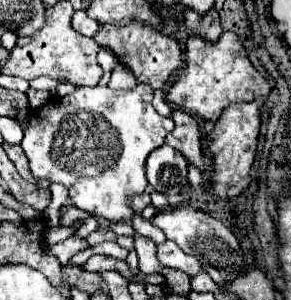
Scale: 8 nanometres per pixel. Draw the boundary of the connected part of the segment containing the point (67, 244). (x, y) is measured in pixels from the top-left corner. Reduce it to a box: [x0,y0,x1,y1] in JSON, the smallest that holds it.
[47,236,89,266]

